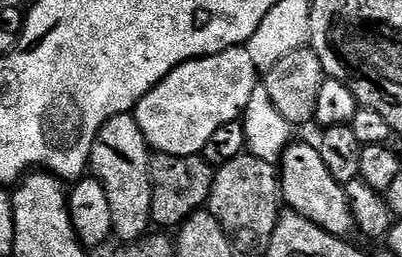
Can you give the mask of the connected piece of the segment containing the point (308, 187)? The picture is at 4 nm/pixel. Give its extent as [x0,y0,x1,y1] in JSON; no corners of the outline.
[279,141,355,240]

